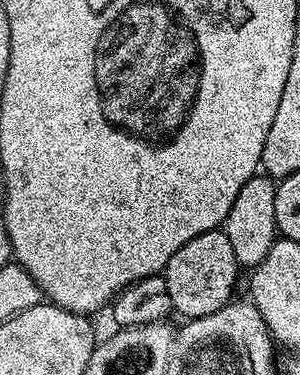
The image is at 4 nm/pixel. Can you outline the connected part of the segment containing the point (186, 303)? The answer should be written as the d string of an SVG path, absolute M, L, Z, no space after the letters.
M225 229L209 230L188 240L188 244L184 244L180 252L168 260L164 271L171 307L179 310L186 320L208 316L224 308L235 297L234 285L238 282L238 272L240 265Z

